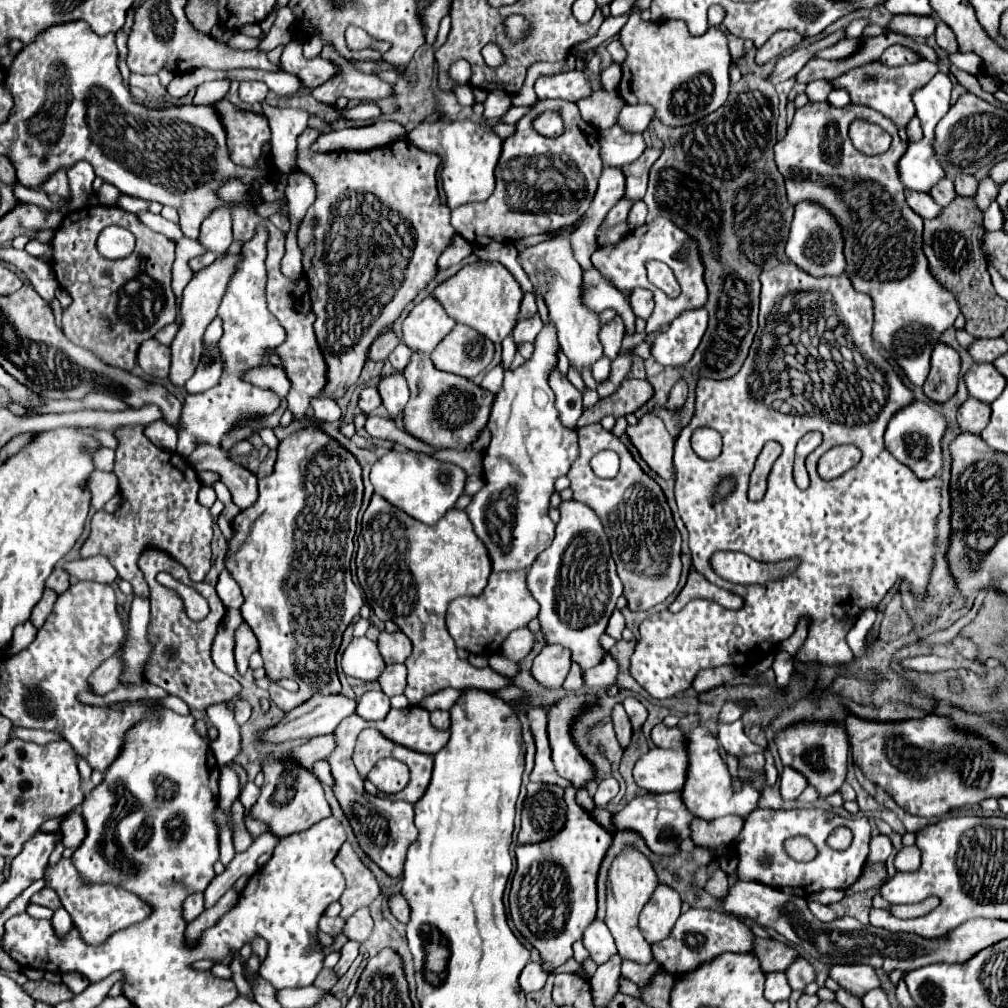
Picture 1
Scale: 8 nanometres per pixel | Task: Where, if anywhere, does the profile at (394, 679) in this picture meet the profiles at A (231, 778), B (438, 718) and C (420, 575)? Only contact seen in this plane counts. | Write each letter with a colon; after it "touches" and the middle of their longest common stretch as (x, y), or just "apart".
A: apart
B: apart
C: touches (406, 677)

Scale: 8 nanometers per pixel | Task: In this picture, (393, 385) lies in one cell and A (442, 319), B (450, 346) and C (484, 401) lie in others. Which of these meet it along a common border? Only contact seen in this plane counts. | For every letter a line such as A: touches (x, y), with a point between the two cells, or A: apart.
A: apart
B: apart
C: touches (407, 388)

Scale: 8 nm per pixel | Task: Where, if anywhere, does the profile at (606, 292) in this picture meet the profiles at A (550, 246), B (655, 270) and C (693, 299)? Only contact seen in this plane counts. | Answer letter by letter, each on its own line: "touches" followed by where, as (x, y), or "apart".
A: touches (580, 296)
B: apart
C: touches (608, 278)

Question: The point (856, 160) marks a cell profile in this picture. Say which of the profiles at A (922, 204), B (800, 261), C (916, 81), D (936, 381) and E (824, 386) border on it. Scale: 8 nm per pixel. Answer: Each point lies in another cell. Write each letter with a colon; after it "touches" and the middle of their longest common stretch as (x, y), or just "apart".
A: touches (910, 206)
B: touches (835, 222)
C: touches (877, 112)
D: touches (929, 362)
E: touches (872, 310)

